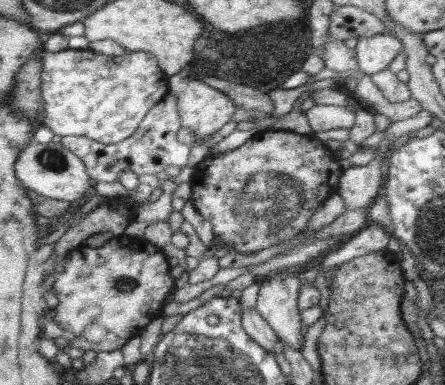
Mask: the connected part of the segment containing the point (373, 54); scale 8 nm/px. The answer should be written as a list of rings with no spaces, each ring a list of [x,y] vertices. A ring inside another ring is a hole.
[[[390,33],[359,37],[354,49],[361,71],[368,75],[387,69],[402,50],[403,42]]]

